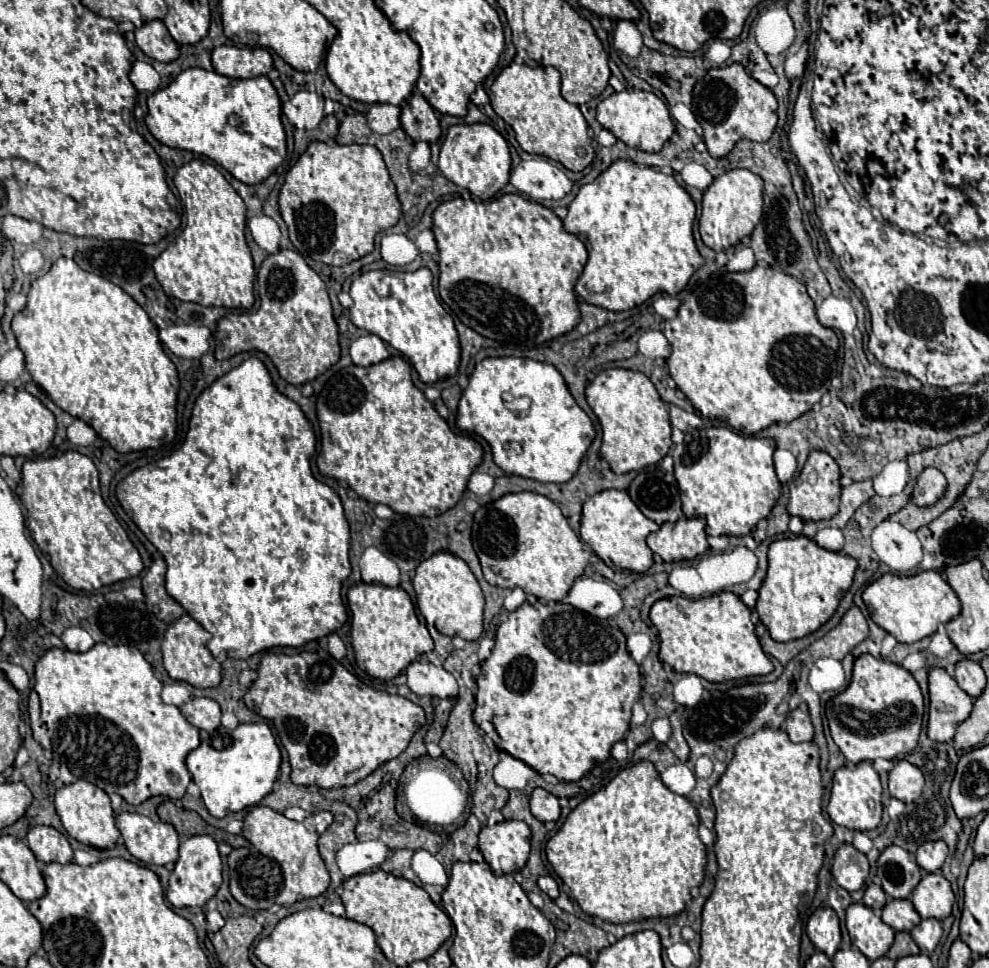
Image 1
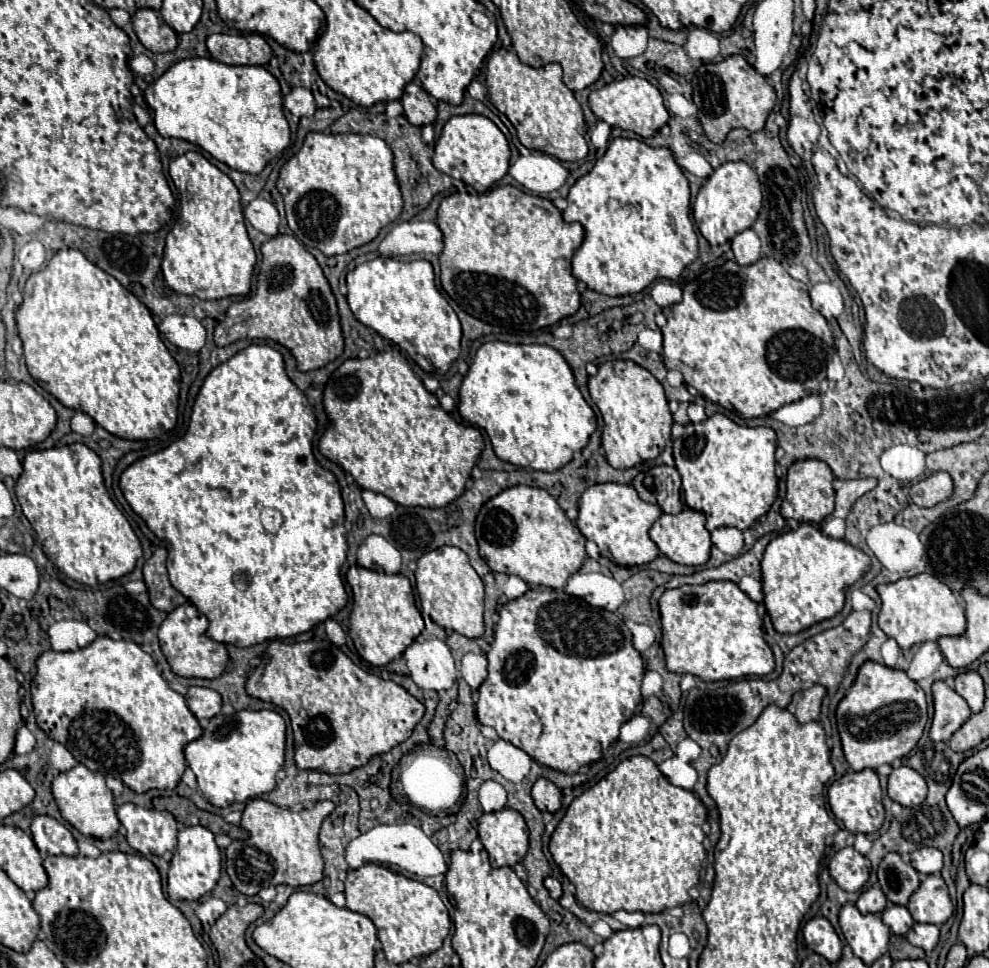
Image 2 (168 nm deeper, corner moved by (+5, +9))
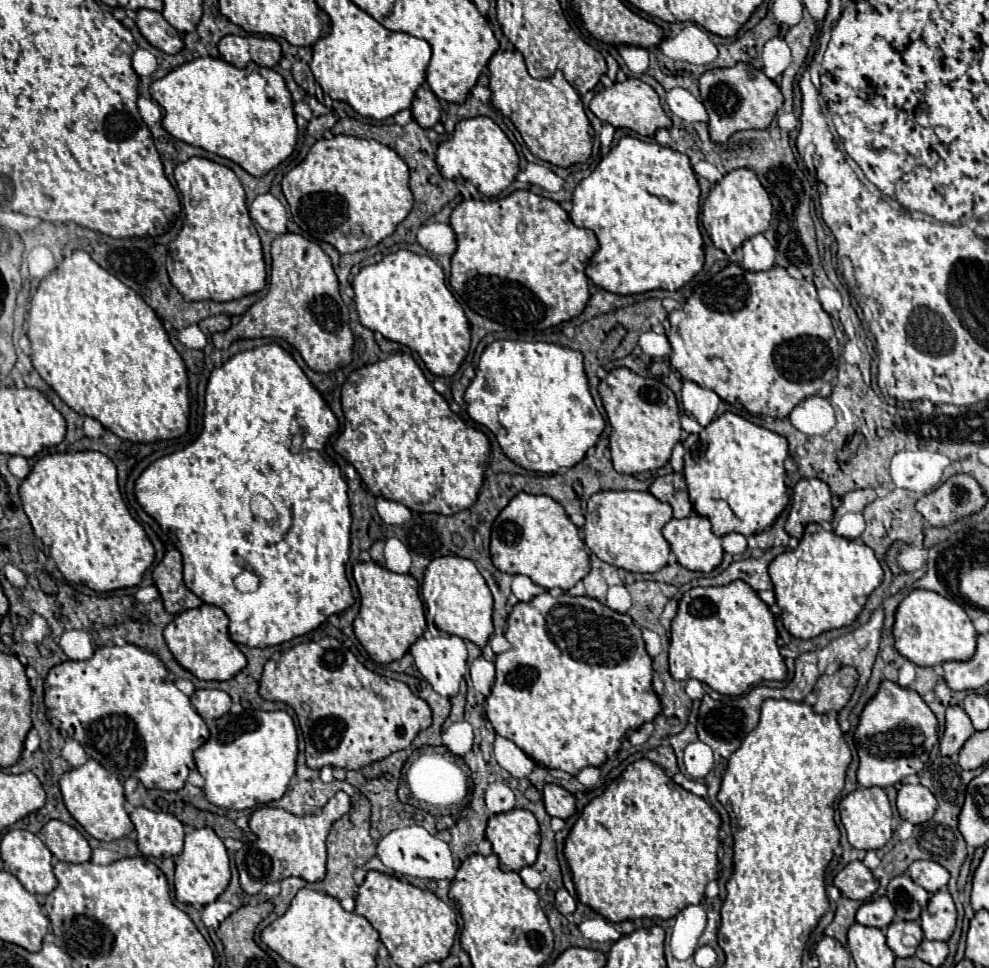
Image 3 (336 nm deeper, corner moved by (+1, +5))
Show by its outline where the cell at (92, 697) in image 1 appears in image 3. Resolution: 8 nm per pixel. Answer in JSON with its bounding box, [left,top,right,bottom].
[44,643,208,791]

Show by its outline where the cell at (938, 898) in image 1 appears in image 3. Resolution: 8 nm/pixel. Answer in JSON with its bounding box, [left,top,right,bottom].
[920,889,956,941]

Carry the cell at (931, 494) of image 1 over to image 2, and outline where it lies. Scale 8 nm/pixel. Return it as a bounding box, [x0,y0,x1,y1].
[910,471,954,509]

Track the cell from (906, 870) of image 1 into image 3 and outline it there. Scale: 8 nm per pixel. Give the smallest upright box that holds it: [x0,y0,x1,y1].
[886,873,930,921]

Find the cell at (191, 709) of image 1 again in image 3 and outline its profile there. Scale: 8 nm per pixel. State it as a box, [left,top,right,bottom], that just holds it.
[190,689,232,719]

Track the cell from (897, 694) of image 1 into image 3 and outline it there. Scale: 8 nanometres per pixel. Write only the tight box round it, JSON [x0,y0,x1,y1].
[854,679,938,787]

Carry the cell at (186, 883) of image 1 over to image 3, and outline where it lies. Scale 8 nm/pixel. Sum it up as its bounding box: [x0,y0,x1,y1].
[174,829,230,905]

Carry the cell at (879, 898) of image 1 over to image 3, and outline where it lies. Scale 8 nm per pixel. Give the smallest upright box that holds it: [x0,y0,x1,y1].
[856,897,894,929]

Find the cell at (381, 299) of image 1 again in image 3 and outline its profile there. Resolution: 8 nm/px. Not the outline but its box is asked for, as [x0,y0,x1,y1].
[352,251,470,377]

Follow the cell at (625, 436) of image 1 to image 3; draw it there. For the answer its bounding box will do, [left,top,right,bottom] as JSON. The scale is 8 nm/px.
[598,367,680,475]

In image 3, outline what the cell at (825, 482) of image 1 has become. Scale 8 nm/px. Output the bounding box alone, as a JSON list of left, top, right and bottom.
[786,477,834,539]

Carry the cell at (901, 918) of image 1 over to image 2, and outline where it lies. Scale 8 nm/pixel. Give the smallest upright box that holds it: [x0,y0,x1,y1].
[882,905,914,937]

